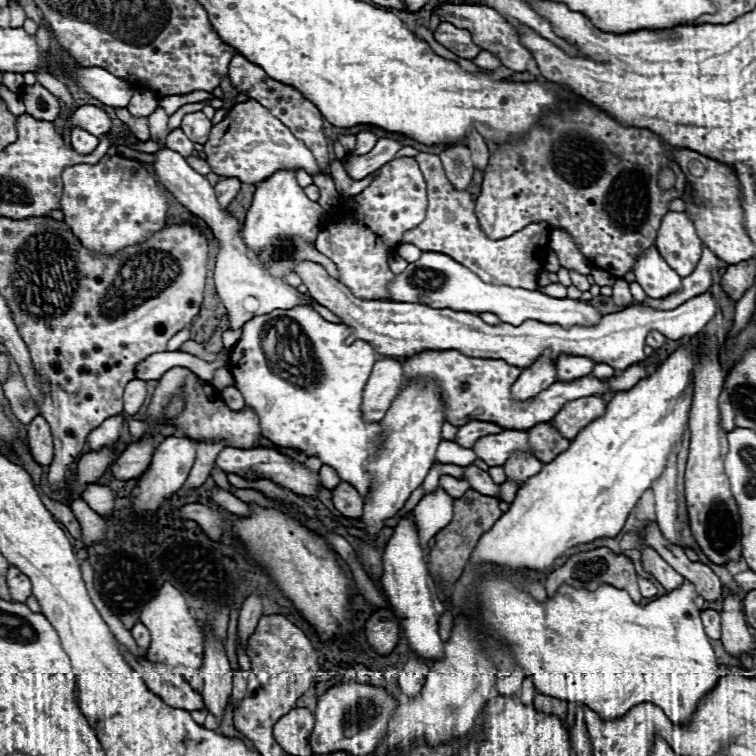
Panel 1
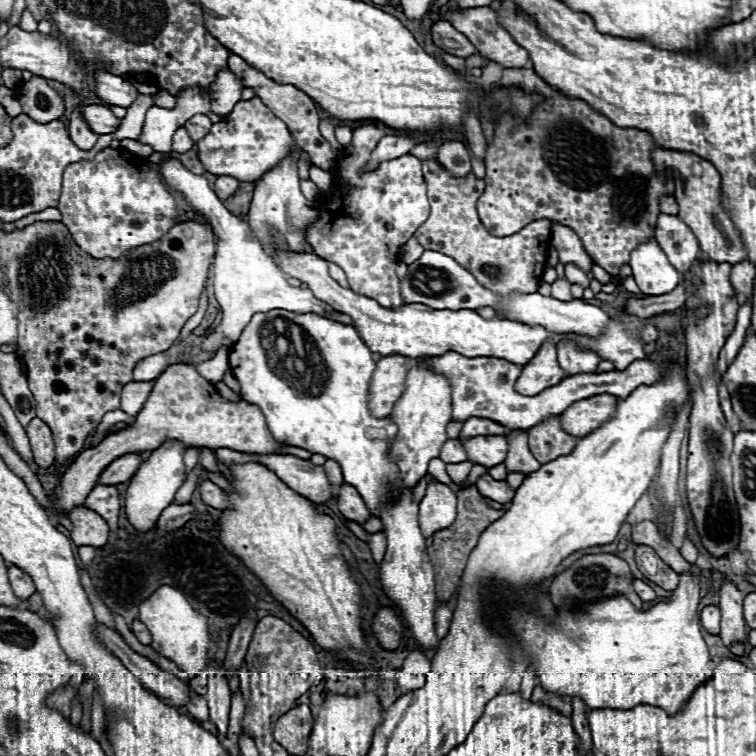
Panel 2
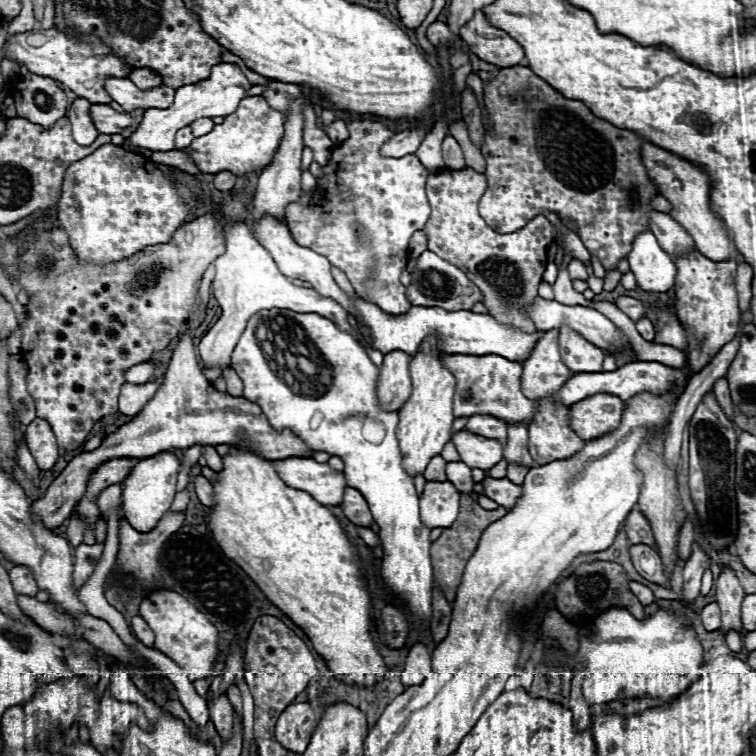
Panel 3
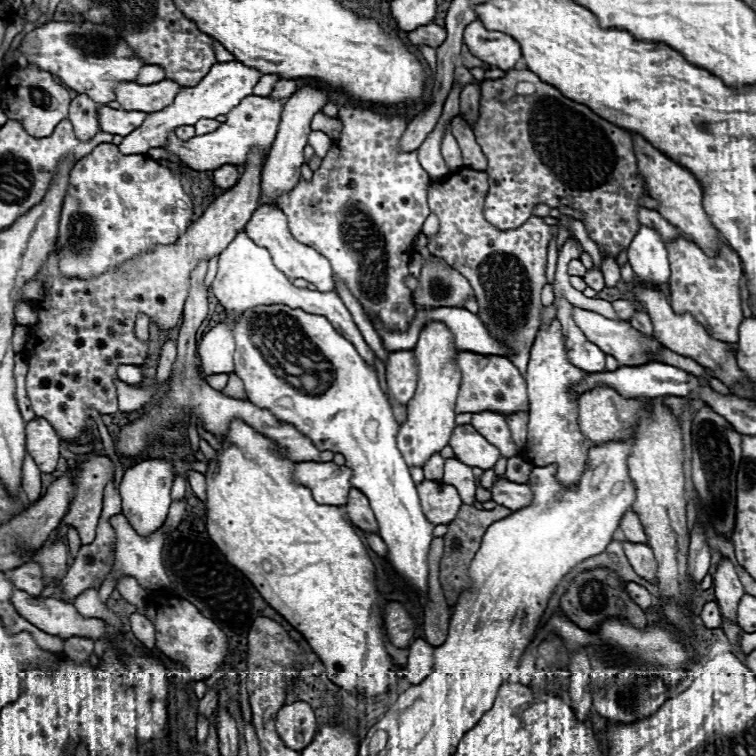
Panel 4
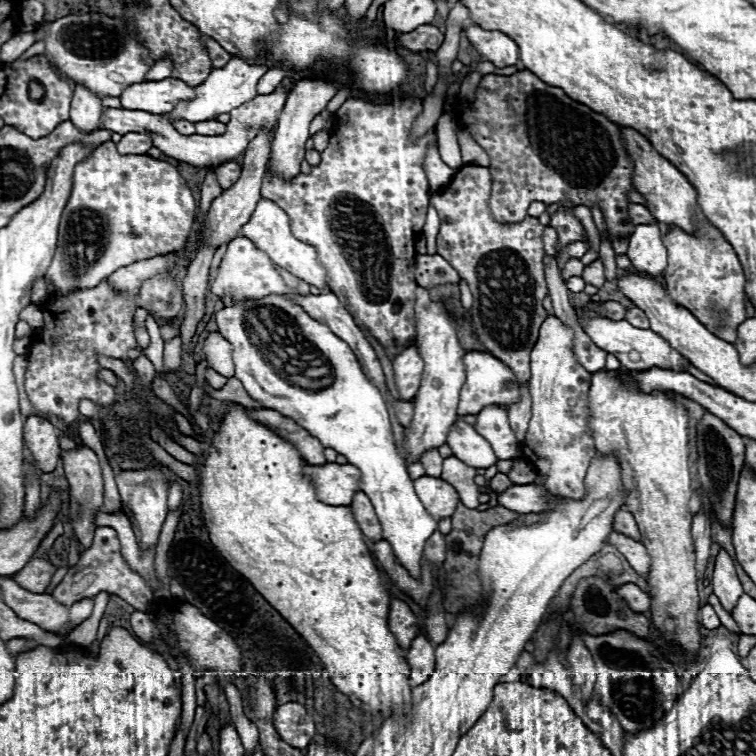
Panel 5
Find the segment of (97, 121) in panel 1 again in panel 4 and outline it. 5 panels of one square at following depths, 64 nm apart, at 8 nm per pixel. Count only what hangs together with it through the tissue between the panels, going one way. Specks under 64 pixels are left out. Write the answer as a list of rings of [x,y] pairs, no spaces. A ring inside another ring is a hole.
[[[100,106],[98,120],[100,120],[102,132],[126,136],[126,134],[130,134],[130,130],[136,130],[138,126],[144,124],[146,112],[138,112],[138,110],[126,112],[126,110],[114,110],[108,106]]]

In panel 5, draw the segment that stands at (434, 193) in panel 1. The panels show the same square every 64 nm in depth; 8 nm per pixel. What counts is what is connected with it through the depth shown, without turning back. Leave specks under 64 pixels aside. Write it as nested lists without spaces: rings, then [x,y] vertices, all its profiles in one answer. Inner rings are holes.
[[[468,164],[462,166],[458,170],[458,176],[454,176],[452,182],[432,198],[432,206],[438,210],[440,216],[440,232],[436,238],[436,248],[438,254],[452,264],[452,268],[468,282],[472,290],[474,304],[470,308],[470,318],[478,334],[478,340],[486,346],[486,350],[494,358],[504,362],[514,372],[520,384],[524,384],[530,378],[530,352],[538,340],[540,324],[548,316],[548,312],[542,308],[542,300],[548,292],[544,280],[544,264],[542,264],[544,224],[540,224],[540,220],[534,216],[526,216],[522,222],[516,224],[496,222],[490,212],[490,188],[492,188],[490,168]]]

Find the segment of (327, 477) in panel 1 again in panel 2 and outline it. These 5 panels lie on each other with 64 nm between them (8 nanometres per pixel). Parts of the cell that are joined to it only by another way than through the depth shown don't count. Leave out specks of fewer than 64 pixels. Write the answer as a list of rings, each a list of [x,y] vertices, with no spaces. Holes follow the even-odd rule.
[[[326,460],[326,472],[328,472],[328,478],[330,478],[330,482],[334,482],[334,484],[340,484],[342,482],[342,470],[340,470],[340,464],[338,462],[334,462],[334,460]]]

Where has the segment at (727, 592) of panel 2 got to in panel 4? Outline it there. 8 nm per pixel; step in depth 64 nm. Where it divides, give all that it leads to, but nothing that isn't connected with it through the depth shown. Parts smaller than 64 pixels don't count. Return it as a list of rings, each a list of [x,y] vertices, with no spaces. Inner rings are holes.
[[[722,558],[716,574],[714,574],[714,592],[716,592],[716,600],[722,608],[722,614],[736,622],[736,610],[738,610],[738,602],[744,594],[744,588],[736,576],[734,564],[728,558]]]

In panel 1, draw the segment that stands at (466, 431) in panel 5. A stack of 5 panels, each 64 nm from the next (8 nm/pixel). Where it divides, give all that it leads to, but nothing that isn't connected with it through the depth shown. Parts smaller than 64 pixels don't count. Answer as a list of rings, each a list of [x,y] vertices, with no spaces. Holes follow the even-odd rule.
[[[504,430],[502,434],[488,434],[472,446],[474,454],[488,466],[504,466],[514,450],[532,452],[526,430]]]

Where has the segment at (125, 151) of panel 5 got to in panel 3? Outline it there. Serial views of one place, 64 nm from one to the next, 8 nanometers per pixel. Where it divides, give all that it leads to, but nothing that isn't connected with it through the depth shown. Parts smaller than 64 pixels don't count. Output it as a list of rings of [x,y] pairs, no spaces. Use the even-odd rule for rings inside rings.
[[[220,62],[220,64],[216,64],[212,68],[210,78],[206,78],[202,82],[196,82],[196,84],[180,86],[176,90],[176,98],[174,98],[174,104],[170,108],[164,108],[164,110],[150,108],[150,110],[146,110],[142,122],[132,132],[132,136],[126,138],[122,148],[128,150],[128,152],[134,152],[138,148],[162,150],[162,152],[174,150],[174,134],[176,134],[176,130],[180,130],[182,126],[190,126],[196,118],[216,118],[216,116],[232,114],[238,108],[238,102],[246,96],[246,92],[250,88],[252,88],[252,84],[248,82],[246,74],[236,64]]]

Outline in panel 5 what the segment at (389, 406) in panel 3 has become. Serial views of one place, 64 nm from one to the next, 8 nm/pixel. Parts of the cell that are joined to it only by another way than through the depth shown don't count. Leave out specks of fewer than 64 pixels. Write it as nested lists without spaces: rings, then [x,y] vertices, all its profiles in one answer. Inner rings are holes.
[[[416,346],[406,348],[402,354],[394,358],[394,378],[398,392],[404,400],[414,398],[414,394],[420,388],[422,382],[422,372],[424,372],[424,362],[416,350]]]

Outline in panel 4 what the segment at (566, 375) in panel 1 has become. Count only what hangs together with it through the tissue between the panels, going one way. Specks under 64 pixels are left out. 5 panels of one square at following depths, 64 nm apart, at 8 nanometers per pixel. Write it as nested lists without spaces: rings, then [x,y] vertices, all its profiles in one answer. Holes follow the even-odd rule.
[[[554,298],[554,306],[558,308],[556,318],[562,324],[562,332],[566,334],[566,348],[570,354],[570,362],[574,362],[574,366],[578,366],[590,374],[604,372],[606,354],[602,350],[598,350],[598,346],[588,342],[586,336],[582,334],[582,330],[574,324],[572,304],[566,302],[566,298]]]

